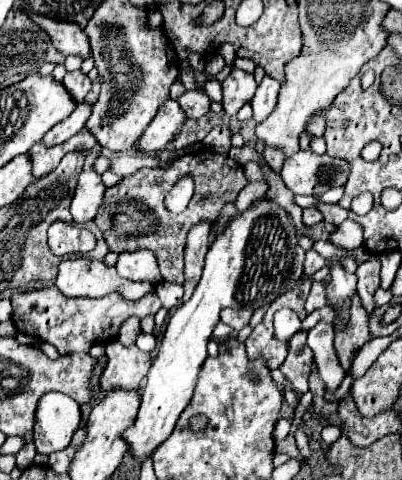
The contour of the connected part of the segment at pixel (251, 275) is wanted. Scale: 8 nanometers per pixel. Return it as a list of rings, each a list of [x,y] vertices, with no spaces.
[[[266,197],[254,201],[244,213],[230,219],[224,231],[212,241],[194,295],[168,319],[164,337],[158,343],[158,355],[146,375],[138,419],[124,433],[124,439],[140,463],[170,437],[180,413],[190,403],[200,367],[208,357],[206,345],[220,321],[220,311],[226,307],[252,307],[252,311],[268,307],[276,297],[296,285],[304,273],[304,255],[306,251],[298,245],[298,233],[288,211]]]

